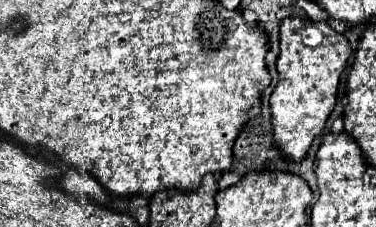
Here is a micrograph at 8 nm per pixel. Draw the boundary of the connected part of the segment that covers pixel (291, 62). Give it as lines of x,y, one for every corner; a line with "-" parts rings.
286,17
280,23
280,55
278,85
270,97
274,143
292,161
302,161
314,137
322,131
328,115
336,105
340,75
348,63
352,49
344,35
336,33
326,21
310,21

